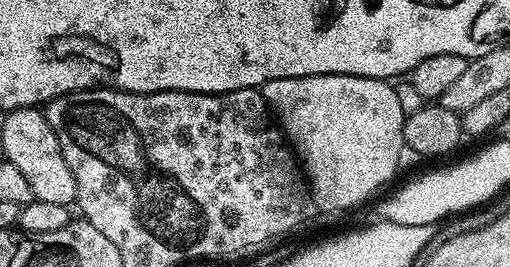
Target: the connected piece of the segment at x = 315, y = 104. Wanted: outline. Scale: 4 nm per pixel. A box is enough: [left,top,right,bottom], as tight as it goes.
[262,74,405,209]

